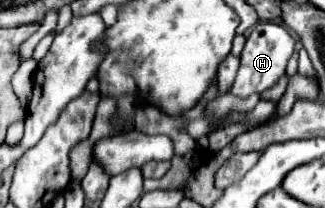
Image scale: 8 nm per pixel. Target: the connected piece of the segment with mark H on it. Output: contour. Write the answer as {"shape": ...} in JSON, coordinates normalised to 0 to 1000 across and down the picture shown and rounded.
{"shape":[[[797,101],[778,130],[778,149],[760,178],[760,207],[742,245],[742,322],[729,341],[729,370],[723,370],[705,447],[754,476],[772,447],[809,447],[815,428],[840,418],[858,389],[858,370],[877,351],[877,322],[883,322],[883,293],[889,293],[902,236],[908,236],[908,197],[871,120],[840,111],[840,101]]]}

